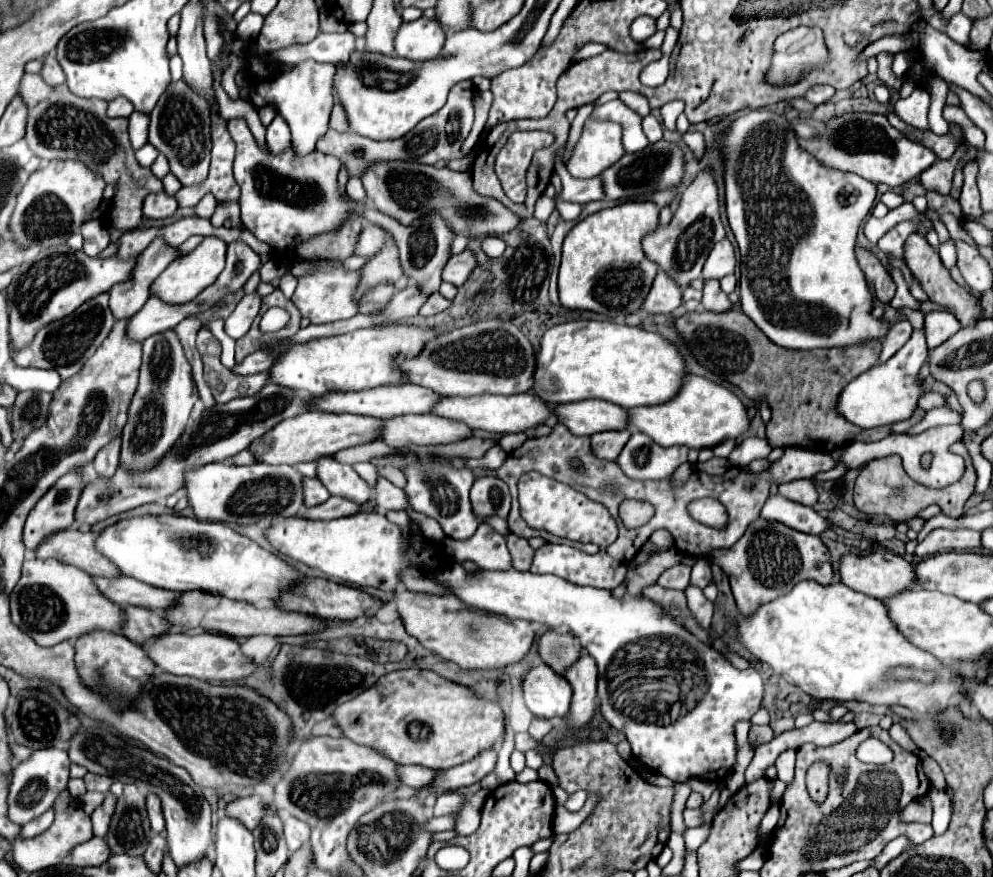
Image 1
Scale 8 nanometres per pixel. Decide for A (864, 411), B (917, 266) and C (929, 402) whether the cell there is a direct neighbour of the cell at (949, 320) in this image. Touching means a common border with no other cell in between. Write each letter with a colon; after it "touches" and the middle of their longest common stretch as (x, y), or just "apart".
A: touches (926, 340)
B: touches (955, 316)
C: apart

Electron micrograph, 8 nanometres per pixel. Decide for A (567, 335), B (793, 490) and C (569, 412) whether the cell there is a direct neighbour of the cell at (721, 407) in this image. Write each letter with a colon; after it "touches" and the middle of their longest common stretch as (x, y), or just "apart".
A: touches (663, 403)
B: apart
C: touches (628, 418)

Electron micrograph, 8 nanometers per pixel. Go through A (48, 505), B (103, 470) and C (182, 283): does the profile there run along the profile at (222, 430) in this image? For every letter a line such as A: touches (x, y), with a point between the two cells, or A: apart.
A: touches (78, 500)
B: touches (107, 479)
C: apart

